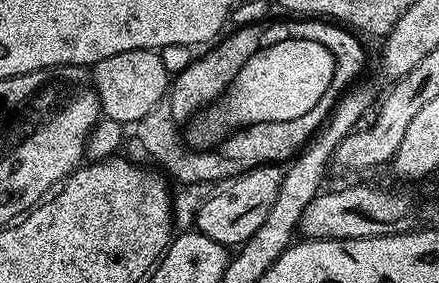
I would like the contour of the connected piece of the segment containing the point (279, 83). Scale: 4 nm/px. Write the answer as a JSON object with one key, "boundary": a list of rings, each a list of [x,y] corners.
{"boundary":[[[282,37],[279,43],[263,45],[236,73],[220,100],[222,123],[229,129],[245,129],[254,123],[283,123],[304,117],[324,97],[334,76],[334,58],[320,41]]]}

